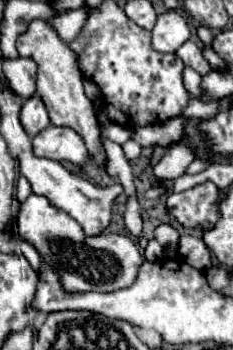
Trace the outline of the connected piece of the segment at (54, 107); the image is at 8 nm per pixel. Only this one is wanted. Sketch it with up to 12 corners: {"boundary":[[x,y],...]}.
{"boundary":[[43,19],[19,35],[51,123],[73,127],[103,165],[77,55]]}

